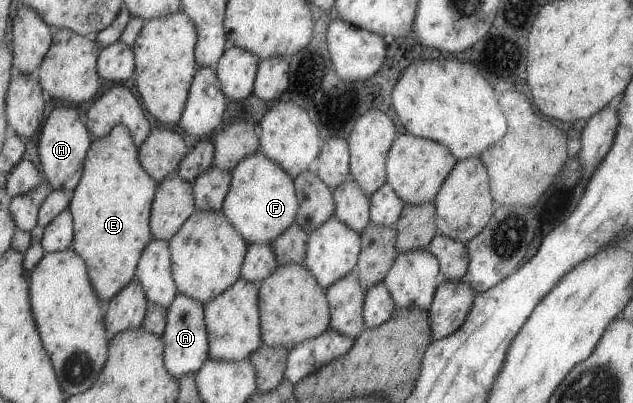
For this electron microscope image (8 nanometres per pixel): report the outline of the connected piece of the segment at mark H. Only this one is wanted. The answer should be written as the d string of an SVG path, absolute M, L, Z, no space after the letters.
M73 106L55 108L43 124L39 136L39 157L44 178L54 190L74 191L83 175L86 154L91 146L91 132L85 127L82 115Z

